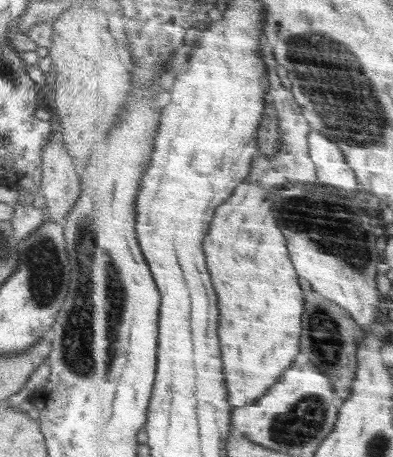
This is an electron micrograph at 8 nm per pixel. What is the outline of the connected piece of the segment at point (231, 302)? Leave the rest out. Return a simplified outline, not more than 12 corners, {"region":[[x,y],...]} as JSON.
{"region":[[246,180],[204,248],[233,408],[301,353],[276,193]]}

